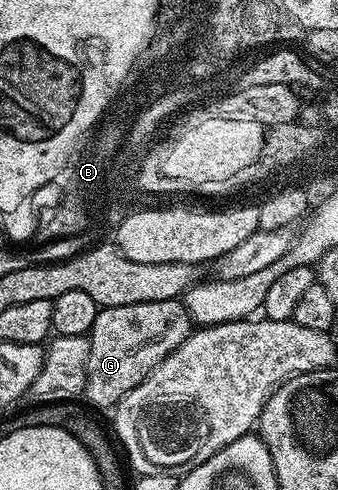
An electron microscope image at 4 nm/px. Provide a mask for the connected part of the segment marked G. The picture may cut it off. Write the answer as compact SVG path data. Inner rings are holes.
M156 300L144 304L124 304L123 306L103 306L98 311L96 320L89 332L90 347L88 348L88 368L86 369L86 389L84 398L91 402L91 407L109 411L118 405L118 401L136 384L140 384L158 367L165 358L192 333L190 314L185 305L178 300Z

